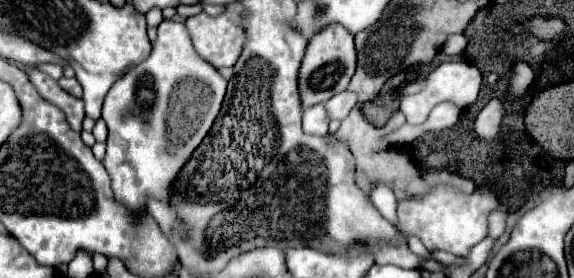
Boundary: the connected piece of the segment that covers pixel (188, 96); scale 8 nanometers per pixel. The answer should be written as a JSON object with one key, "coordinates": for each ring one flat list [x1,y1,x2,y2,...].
{"coordinates":[[163,21,157,31,149,59,127,71,103,103,103,119,109,127,103,165,111,177,113,199,135,217,147,211,147,197,171,205,171,187,209,133,227,89,219,71,195,53,181,21]]}

